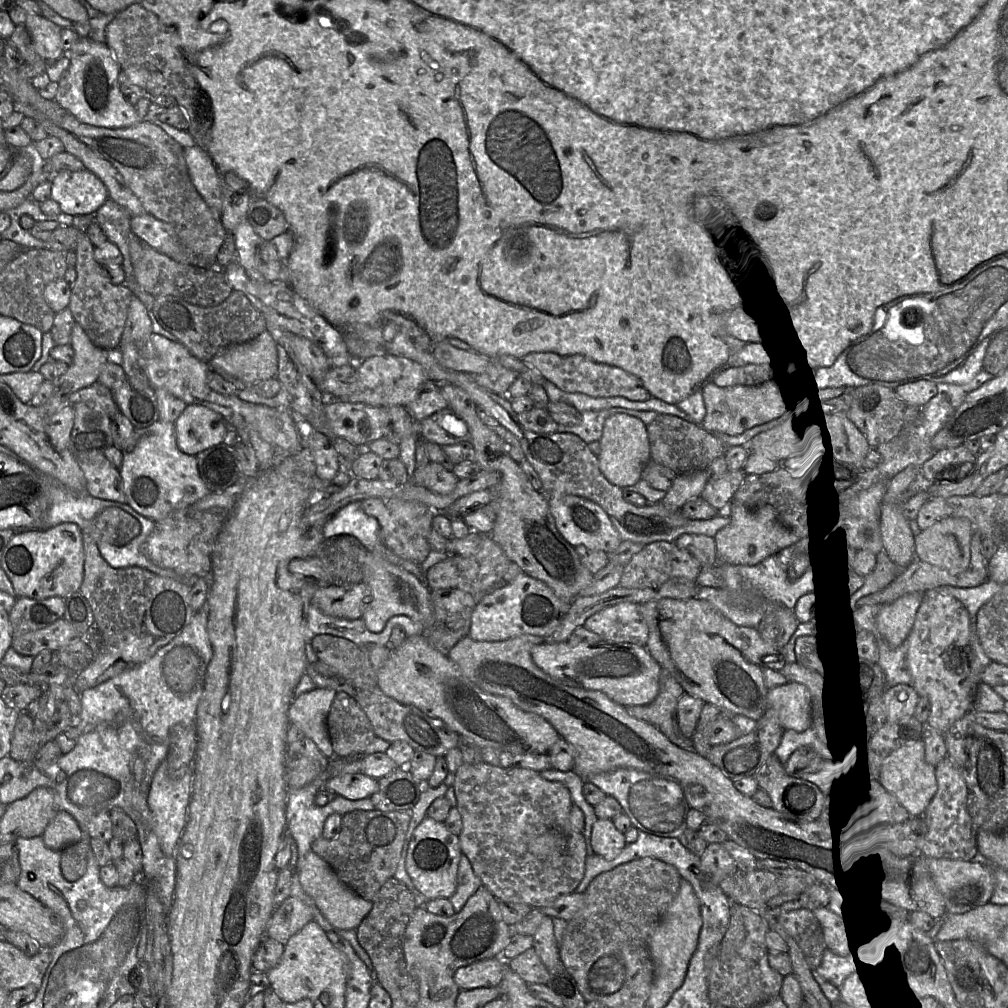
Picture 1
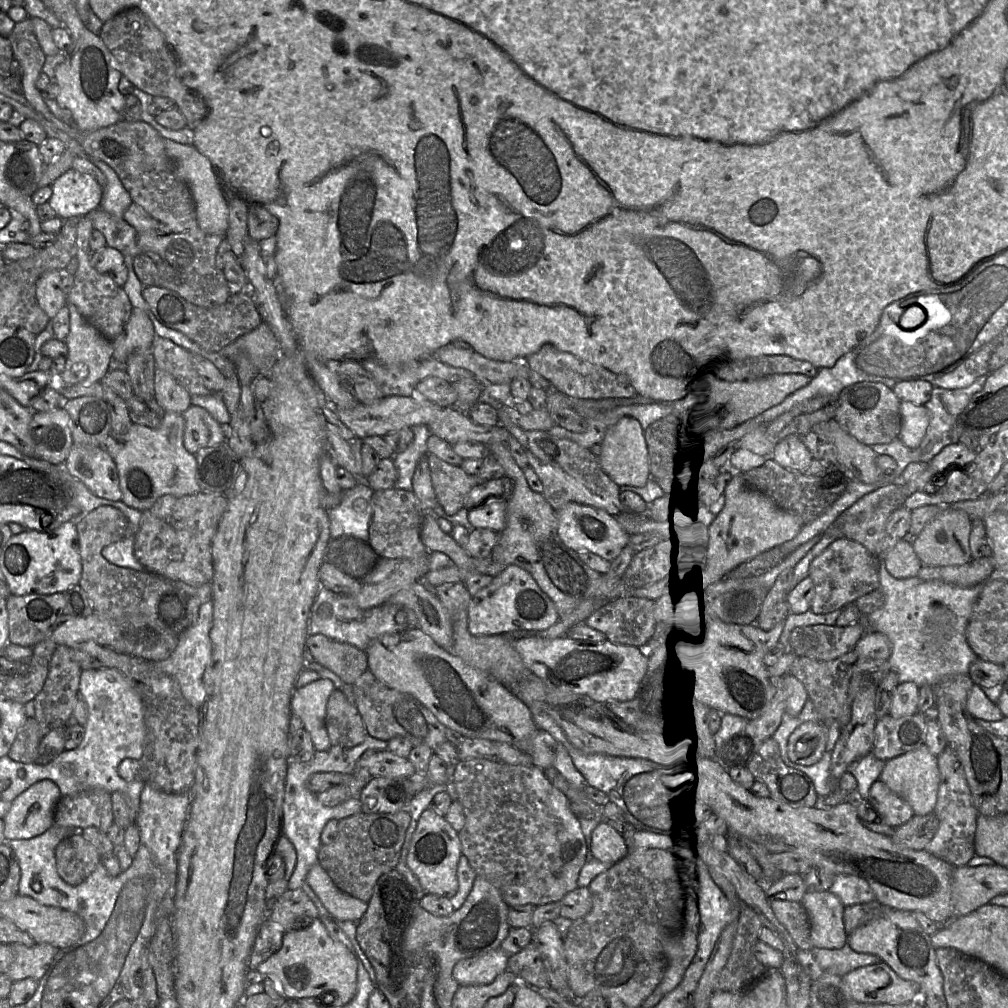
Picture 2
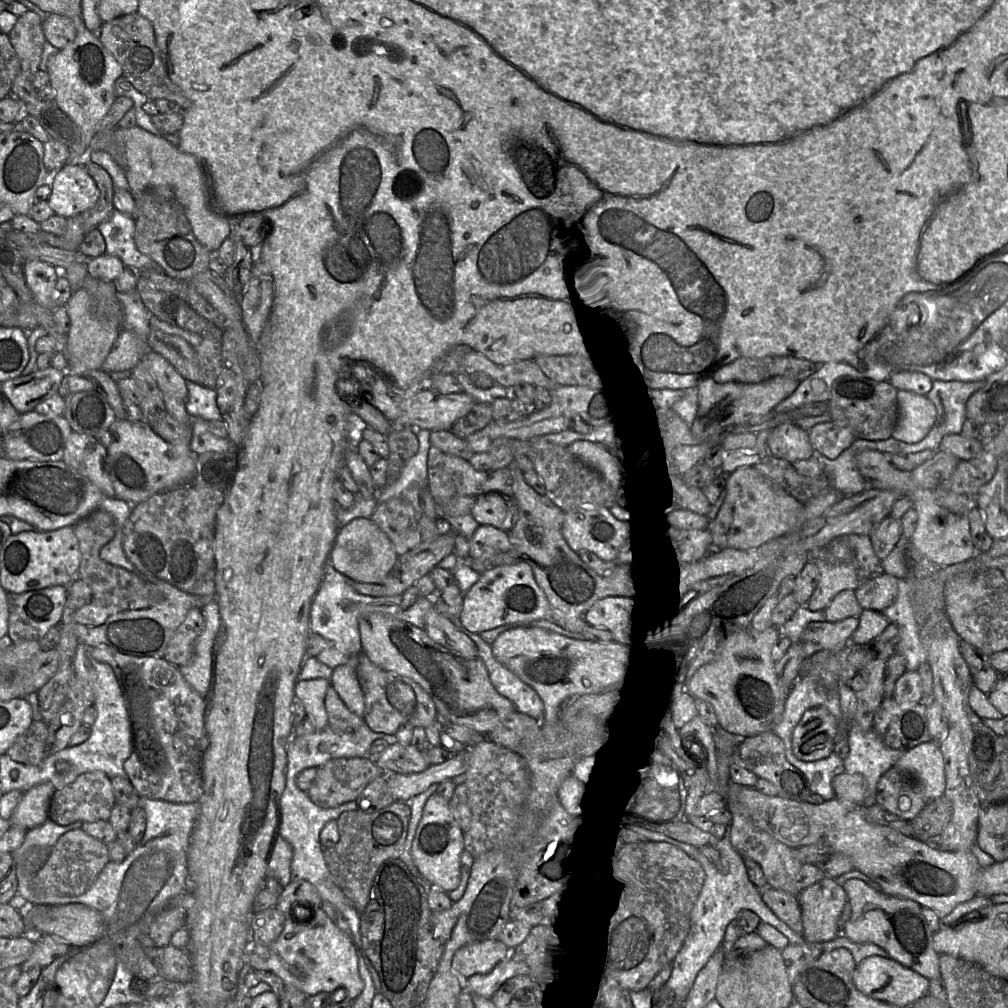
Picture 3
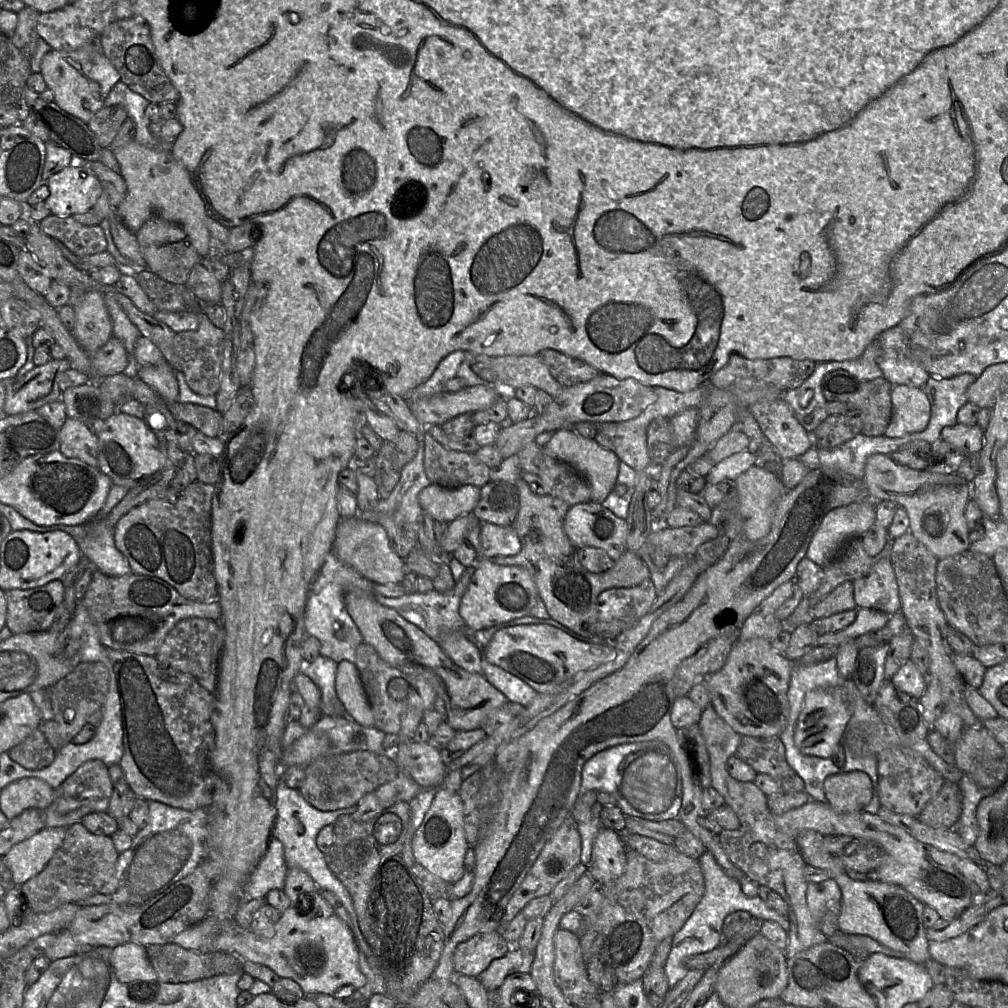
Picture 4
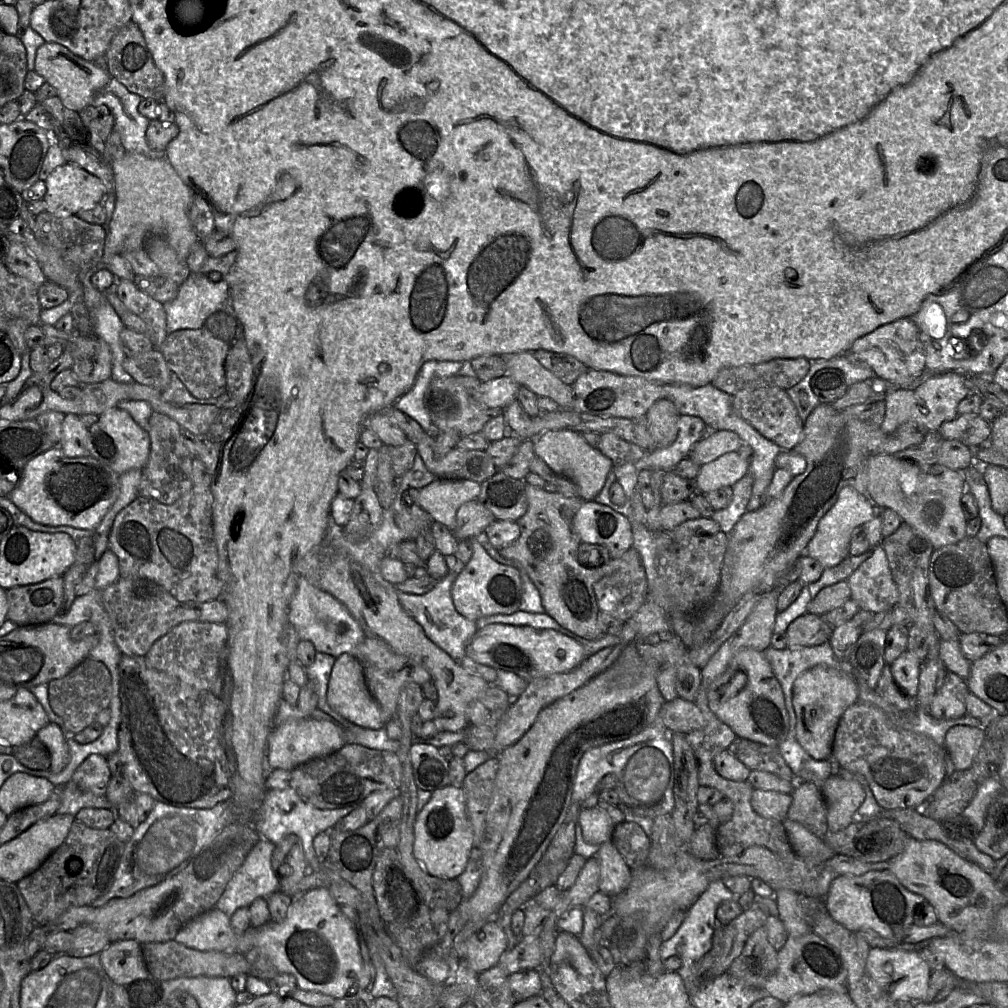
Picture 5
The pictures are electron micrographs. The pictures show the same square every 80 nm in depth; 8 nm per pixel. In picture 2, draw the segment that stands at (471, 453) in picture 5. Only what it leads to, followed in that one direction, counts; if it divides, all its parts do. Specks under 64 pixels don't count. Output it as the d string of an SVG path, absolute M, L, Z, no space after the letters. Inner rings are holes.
M433 454L427 456L438 506L453 515L464 508L465 499L477 481L460 466L451 465Z

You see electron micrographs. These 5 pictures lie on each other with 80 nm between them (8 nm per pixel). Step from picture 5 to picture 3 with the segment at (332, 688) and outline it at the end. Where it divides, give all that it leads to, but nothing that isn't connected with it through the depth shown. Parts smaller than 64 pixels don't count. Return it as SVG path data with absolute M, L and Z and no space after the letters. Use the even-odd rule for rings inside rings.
M342 664L333 669L331 685L347 708L364 720L364 694L361 689L356 669Z

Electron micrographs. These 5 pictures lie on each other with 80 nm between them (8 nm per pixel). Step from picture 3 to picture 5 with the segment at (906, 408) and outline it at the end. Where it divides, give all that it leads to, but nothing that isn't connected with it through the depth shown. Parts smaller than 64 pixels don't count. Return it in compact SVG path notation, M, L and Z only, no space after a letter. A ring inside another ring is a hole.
M897 389L886 395L886 412L880 428L893 434L903 424L917 416L918 401L913 390Z

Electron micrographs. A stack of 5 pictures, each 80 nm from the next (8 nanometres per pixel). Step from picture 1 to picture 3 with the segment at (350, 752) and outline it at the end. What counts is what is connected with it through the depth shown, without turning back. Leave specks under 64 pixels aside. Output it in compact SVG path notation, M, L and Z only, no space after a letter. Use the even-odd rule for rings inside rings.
M332 686L329 687L325 696L325 709L328 727L338 733L352 733L365 723L363 718L347 708Z

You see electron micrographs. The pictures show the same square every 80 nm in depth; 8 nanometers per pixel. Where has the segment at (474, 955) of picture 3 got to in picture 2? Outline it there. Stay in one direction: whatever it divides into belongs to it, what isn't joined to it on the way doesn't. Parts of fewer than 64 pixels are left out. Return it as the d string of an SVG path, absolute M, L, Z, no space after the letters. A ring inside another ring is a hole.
M501 948L482 956L462 959L453 968L453 978L461 985L488 985L508 970L509 955Z

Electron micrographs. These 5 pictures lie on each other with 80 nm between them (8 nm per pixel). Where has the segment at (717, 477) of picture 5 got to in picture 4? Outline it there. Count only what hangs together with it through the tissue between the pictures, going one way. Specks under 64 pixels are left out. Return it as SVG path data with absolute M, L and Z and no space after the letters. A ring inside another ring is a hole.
M748 450L734 453L712 467L705 476L707 485L717 484L722 481L733 482L739 475L757 464L757 456Z

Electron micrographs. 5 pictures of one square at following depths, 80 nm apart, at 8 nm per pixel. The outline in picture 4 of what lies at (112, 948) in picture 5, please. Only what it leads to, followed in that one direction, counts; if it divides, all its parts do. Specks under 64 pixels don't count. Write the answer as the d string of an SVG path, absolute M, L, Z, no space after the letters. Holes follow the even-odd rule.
M128 942L114 947L111 964L120 982L129 984L157 980L157 973L143 945Z

